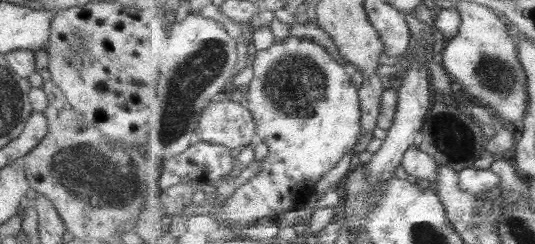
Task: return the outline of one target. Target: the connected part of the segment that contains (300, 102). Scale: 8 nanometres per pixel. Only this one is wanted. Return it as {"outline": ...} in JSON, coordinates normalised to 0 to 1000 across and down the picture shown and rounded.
{"outline":[[[540,143],[499,205],[479,209],[473,299],[462,377],[462,439],[471,451],[479,500],[480,566],[501,598],[501,631],[479,664],[484,680],[480,713],[447,762],[415,844],[421,885],[413,893],[439,934],[477,918],[488,898],[514,898],[520,877],[566,852],[589,787],[593,746],[613,697],[630,680],[645,631],[658,627],[679,537],[673,361],[656,336],[658,291],[621,238],[600,180],[578,156]]]}

